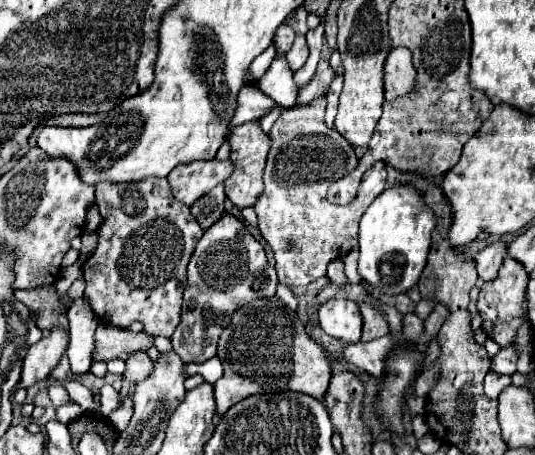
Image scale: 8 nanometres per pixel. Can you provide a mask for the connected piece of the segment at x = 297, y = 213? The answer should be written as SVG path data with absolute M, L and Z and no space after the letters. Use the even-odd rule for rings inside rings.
M317 97L307 105L295 105L291 109L285 109L281 113L281 117L275 121L275 125L271 127L271 131L267 133L271 139L271 147L267 153L267 165L265 165L265 173L263 173L265 191L263 191L263 197L255 203L255 211L259 217L259 231L273 249L277 277L281 283L285 283L289 287L313 283L315 279L325 275L329 261L345 257L351 251L351 247L357 243L357 231L359 231L359 221L361 221L363 213L375 201L375 197L379 197L385 191L387 165L381 161L381 163L375 163L363 175L359 193L351 205L339 207L339 205L331 205L329 201L325 201L325 193L327 193L329 185L333 181L341 179L345 173L353 171L359 161L353 147L335 129L327 129L325 121L323 121L325 103L327 103L325 97ZM287 241L293 241L295 247L287 249Z

